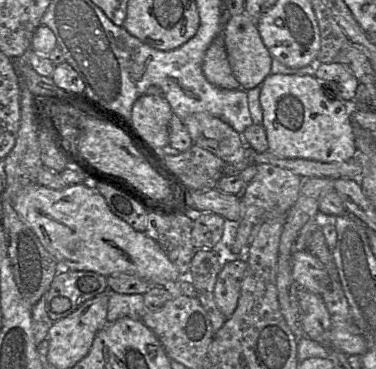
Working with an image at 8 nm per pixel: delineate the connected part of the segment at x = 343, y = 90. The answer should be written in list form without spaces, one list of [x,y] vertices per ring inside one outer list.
[[[317,63],[315,76],[323,81],[328,81],[334,95],[337,89],[339,96],[346,103],[351,103],[356,95],[359,86],[358,79],[353,73],[343,64],[333,63]]]

